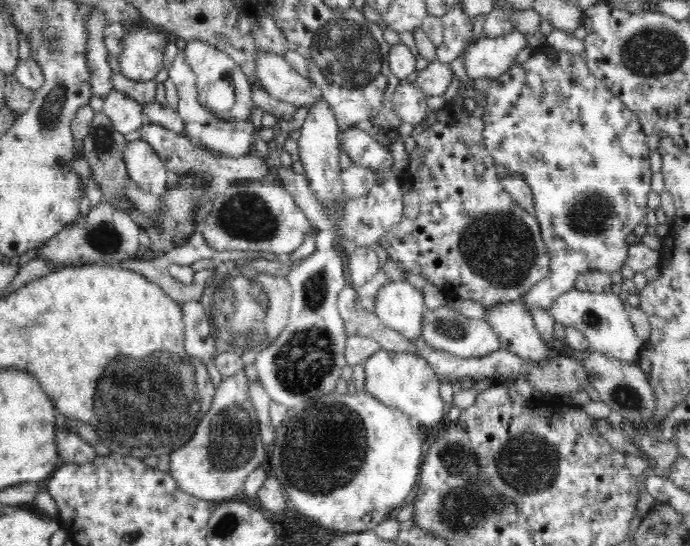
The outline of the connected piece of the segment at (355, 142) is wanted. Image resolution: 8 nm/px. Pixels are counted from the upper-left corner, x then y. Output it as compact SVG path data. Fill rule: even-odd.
M346 128L339 132L340 150L348 154L352 162L369 168L372 172L390 172L394 161L387 146L359 128Z

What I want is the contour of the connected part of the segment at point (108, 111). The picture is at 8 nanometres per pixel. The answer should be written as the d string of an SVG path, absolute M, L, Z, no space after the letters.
M110 91L104 99L102 111L114 129L129 137L136 135L144 125L142 105L123 92Z

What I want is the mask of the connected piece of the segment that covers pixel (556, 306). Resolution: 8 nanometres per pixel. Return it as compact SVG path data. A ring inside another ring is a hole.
M576 288L557 296L550 305L549 314L563 327L572 327L584 334L591 350L626 362L636 362L645 342L638 338L631 324L624 303L618 295L610 292L595 293Z

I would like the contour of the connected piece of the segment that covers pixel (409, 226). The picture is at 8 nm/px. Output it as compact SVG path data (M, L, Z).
M462 93L457 94L436 113L427 112L424 121L414 126L411 136L416 141L416 146L409 153L409 164L407 167L408 176L410 176L410 192L414 192L416 198L403 197L402 220L395 228L387 230L378 244L386 250L388 258L401 262L408 273L419 274L422 278L426 278L426 280L435 284L447 300L473 300L481 302L485 308L490 308L498 303L518 301L522 296L526 296L532 286L546 278L546 275L549 273L551 260L548 254L546 254L540 225L536 217L526 212L521 206L518 206L501 184L501 177L496 173L496 164L493 162L489 152L487 152L485 144L483 144L484 120L464 107L464 99Z

